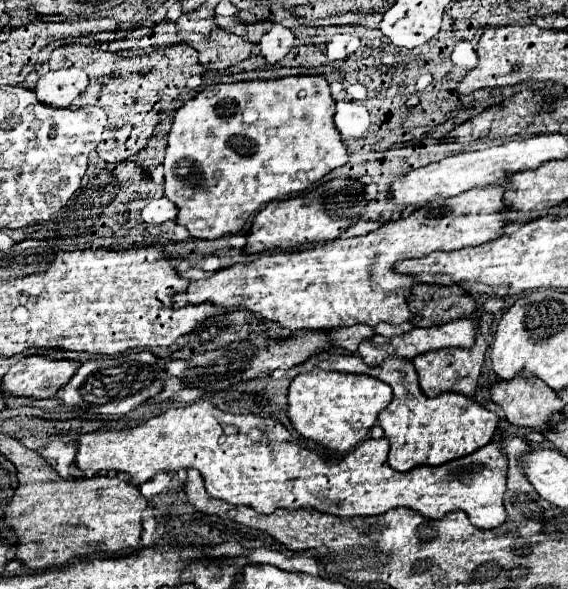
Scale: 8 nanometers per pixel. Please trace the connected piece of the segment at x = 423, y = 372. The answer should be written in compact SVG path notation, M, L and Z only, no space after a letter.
M477 332L477 340L471 348L445 348L445 350L433 350L433 352L425 352L425 354L415 356L411 360L411 364L417 368L421 390L429 398L435 398L443 392L459 392L465 396L473 396L475 388L477 388L479 374L481 374L485 350L487 350L487 344L485 344L483 336Z

